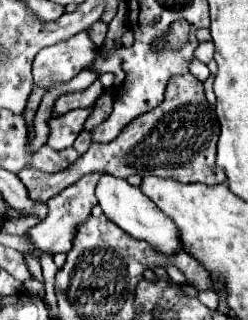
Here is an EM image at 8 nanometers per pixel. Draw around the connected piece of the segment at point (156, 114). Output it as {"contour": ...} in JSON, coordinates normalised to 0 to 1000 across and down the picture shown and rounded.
{"contour":[[[770,228],[714,234],[681,253],[665,309],[641,334],[544,366],[448,447],[375,447],[286,522],[238,541],[173,541],[149,528],[77,534],[77,559],[125,603],[125,622],[190,628],[246,591],[310,572],[359,541],[448,541],[464,553],[520,547],[633,547],[730,572],[875,578],[907,566],[899,541],[867,528],[867,453],[883,428],[883,384],[859,328],[827,309],[819,259]]]}

